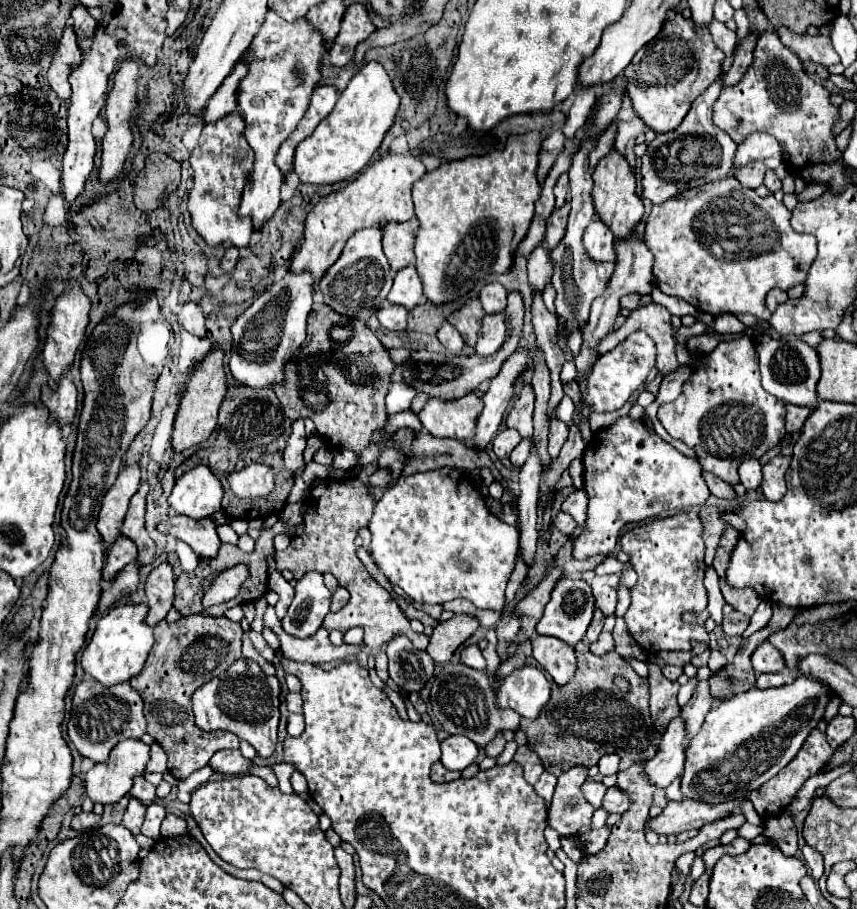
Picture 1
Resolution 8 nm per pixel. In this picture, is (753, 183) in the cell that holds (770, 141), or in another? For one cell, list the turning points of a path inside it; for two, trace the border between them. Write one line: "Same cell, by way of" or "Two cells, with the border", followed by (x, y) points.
Two cells, with the border (735, 166), (742, 166), (743, 164), (759, 161), (760, 163), (763, 163), (763, 166), (765, 166), (767, 169)

